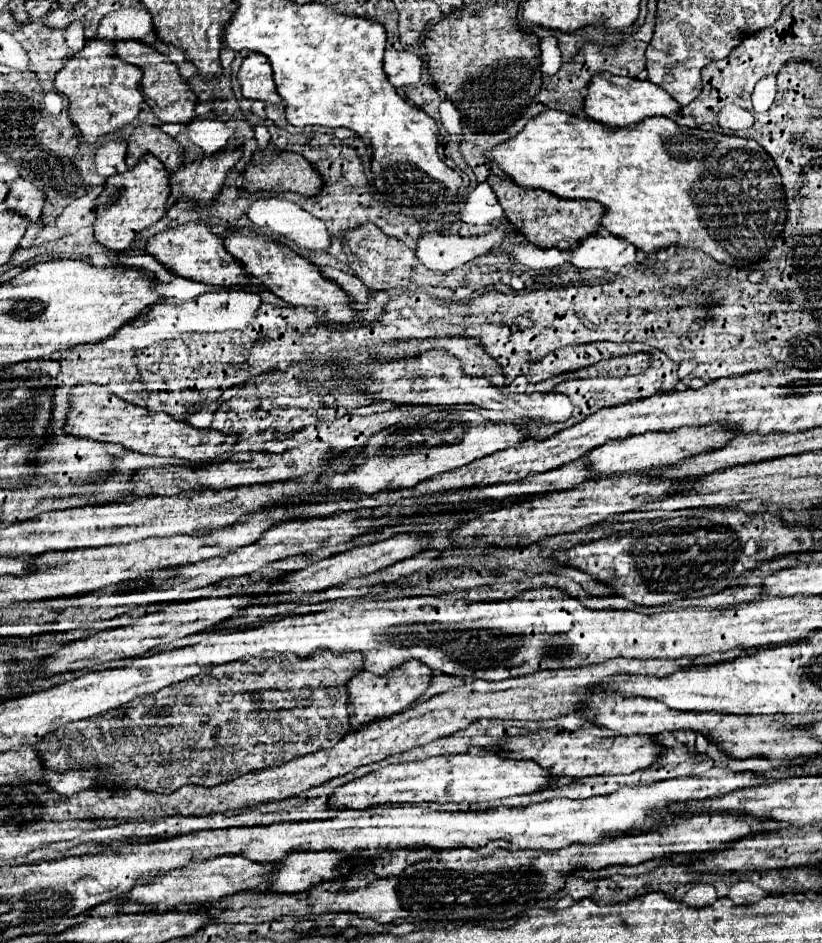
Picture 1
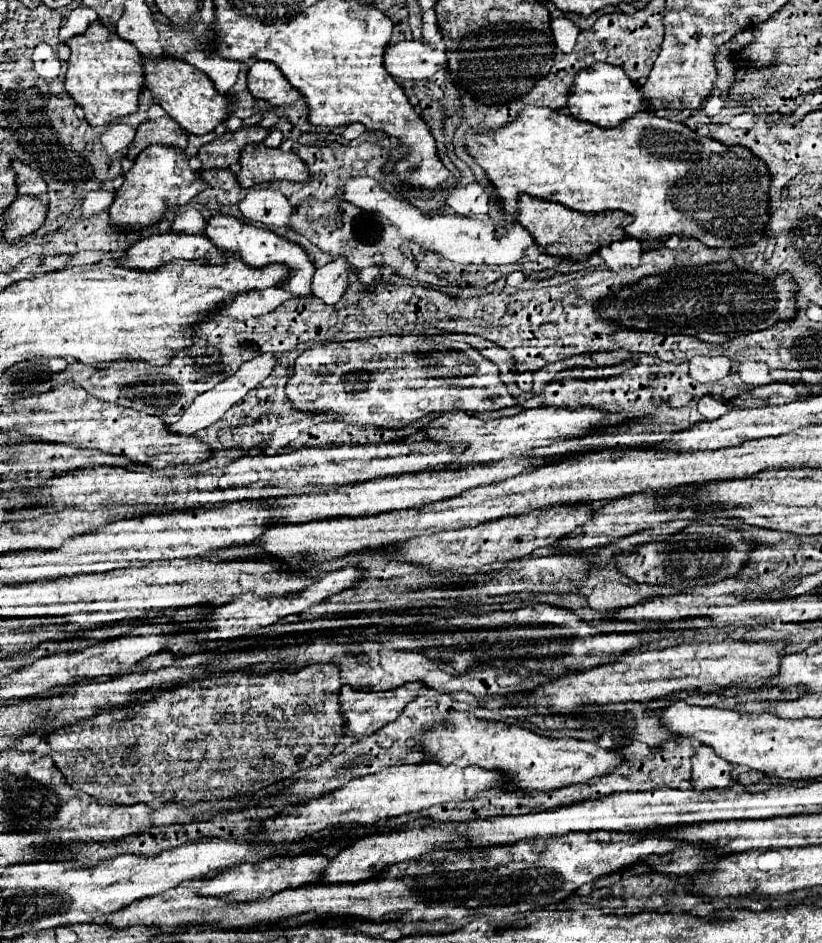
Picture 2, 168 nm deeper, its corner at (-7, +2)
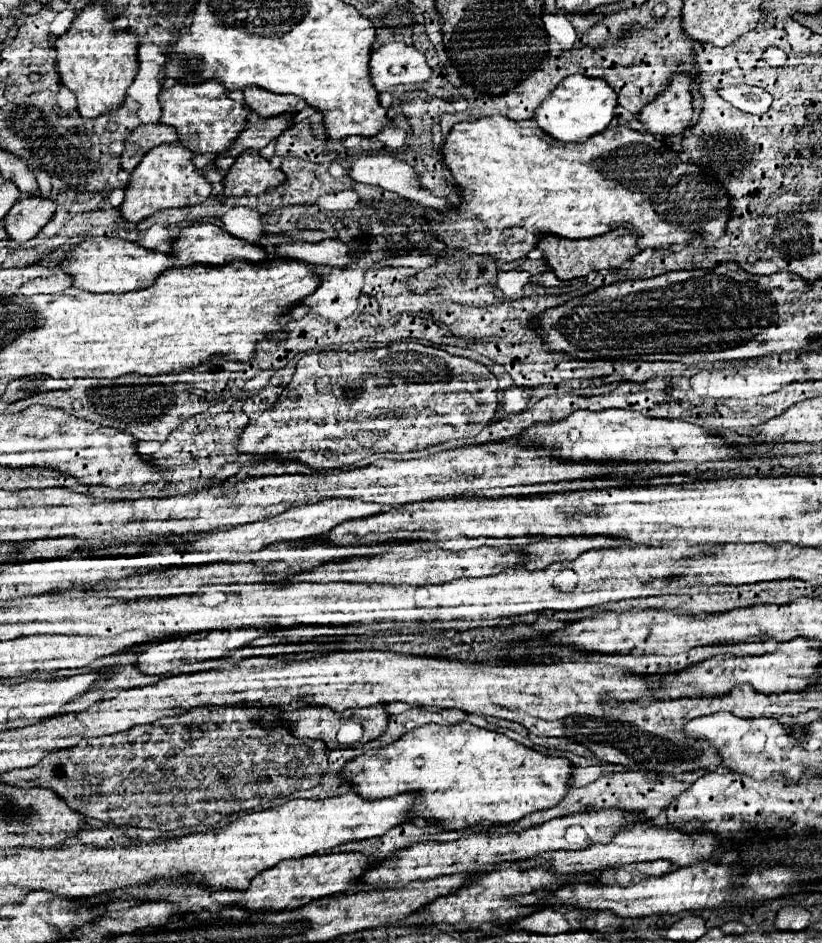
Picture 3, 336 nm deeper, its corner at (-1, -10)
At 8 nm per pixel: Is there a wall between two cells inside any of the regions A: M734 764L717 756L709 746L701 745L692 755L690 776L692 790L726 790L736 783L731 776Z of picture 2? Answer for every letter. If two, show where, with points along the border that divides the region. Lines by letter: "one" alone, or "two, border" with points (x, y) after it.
A: one

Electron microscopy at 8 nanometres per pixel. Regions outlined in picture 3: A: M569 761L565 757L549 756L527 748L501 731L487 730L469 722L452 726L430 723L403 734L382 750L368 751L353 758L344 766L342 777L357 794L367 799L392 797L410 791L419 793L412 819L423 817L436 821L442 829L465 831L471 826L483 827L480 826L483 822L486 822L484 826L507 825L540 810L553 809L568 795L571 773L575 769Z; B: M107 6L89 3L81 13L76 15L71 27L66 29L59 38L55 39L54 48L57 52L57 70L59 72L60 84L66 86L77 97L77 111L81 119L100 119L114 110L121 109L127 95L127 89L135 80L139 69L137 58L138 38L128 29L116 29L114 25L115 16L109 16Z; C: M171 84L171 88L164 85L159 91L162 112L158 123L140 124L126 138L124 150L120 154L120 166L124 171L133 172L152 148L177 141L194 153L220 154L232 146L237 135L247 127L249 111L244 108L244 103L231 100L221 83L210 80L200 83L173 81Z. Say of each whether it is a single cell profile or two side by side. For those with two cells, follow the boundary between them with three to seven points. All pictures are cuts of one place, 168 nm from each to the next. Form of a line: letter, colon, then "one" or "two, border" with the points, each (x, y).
A: one
B: one
C: two, border (158, 123), (171, 125), (176, 132), (178, 140)

